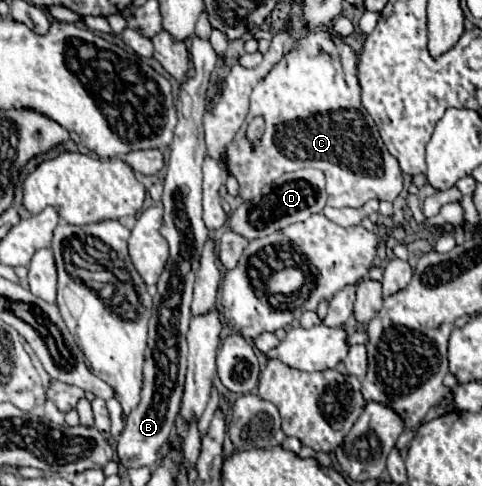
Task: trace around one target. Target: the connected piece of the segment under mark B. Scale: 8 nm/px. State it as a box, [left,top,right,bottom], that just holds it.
[117,35,217,469]

